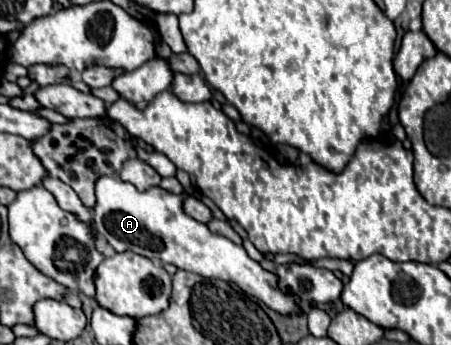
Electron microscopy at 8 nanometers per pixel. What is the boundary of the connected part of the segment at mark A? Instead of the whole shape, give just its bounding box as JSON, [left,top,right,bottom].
[94,177,304,315]

